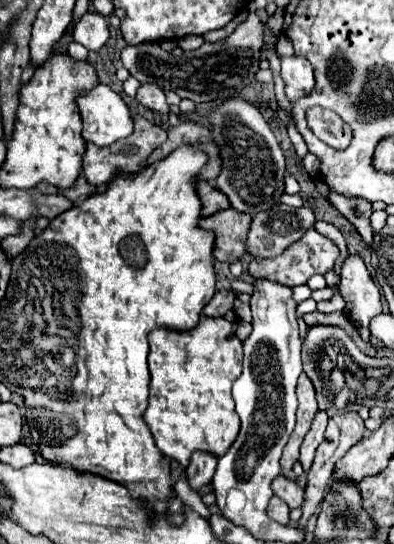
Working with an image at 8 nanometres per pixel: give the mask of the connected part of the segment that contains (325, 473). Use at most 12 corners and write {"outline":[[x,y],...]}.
{"outline":[[357,412],[335,414],[307,474],[301,524],[323,500],[335,462],[367,436]]}

